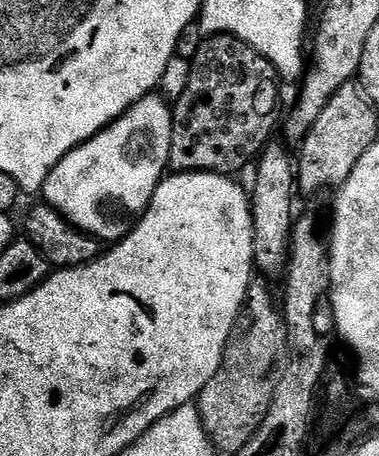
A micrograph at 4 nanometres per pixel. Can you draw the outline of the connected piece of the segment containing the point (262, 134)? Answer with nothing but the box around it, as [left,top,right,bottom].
[168,35,280,176]

